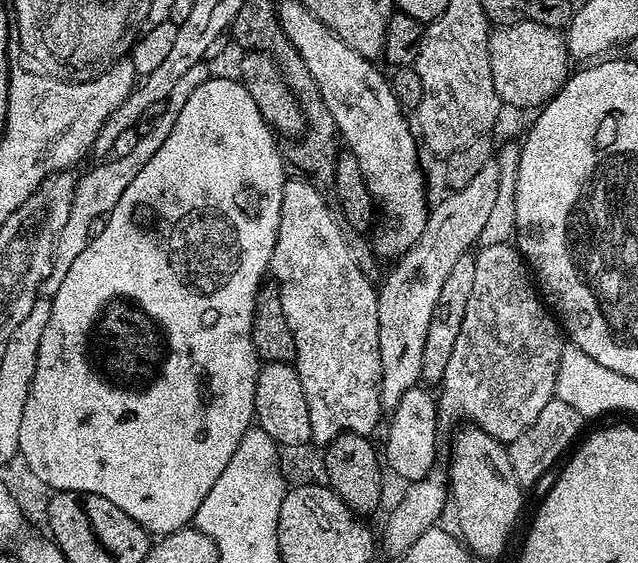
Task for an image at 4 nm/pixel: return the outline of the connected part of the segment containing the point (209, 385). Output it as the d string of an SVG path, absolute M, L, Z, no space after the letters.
M211 76L204 83L199 84L198 88L191 93L190 98L186 100L182 110L178 112L178 118L174 123L174 128L170 131L170 136L163 141L162 148L159 148L158 152L151 156L150 162L142 168L142 172L138 172L138 176L134 177L134 180L130 180L130 186L126 188L126 192L122 194L121 199L114 204L112 210L107 214L106 228L103 229L103 233L90 239L86 244L86 248L75 257L74 264L70 265L70 272L66 273L66 278L62 280L57 294L50 298L52 304L50 321L46 324L46 328L42 332L42 340L38 344L38 364L34 368L34 384L30 384L30 396L26 396L26 412L23 412L22 429L18 432L19 455L25 458L27 464L30 464L31 471L39 479L44 480L45 484L53 491L77 490L83 494L102 496L106 500L110 500L110 504L122 508L122 512L126 512L126 516L130 516L130 520L138 520L138 524L142 524L142 528L147 530L149 535L163 536L173 534L175 530L185 529L195 519L198 504L202 504L202 500L206 500L206 492L210 492L210 488L214 488L214 480L218 480L218 476L222 476L222 472L226 472L226 464L230 464L230 456L234 456L242 436L246 436L246 432L253 425L256 413L254 388L256 387L258 359L256 349L252 343L252 313L254 312L256 293L258 293L265 281L272 264L272 253L274 252L274 244L278 236L278 224L280 223L282 192L286 181L286 173L284 174L286 158L285 155L284 158L280 155L280 150L276 147L276 141L278 141L277 135L262 116L262 112L258 112L258 104L254 104L254 96L250 96L250 92L246 92L246 88L239 80L235 77L217 78L217 76Z

